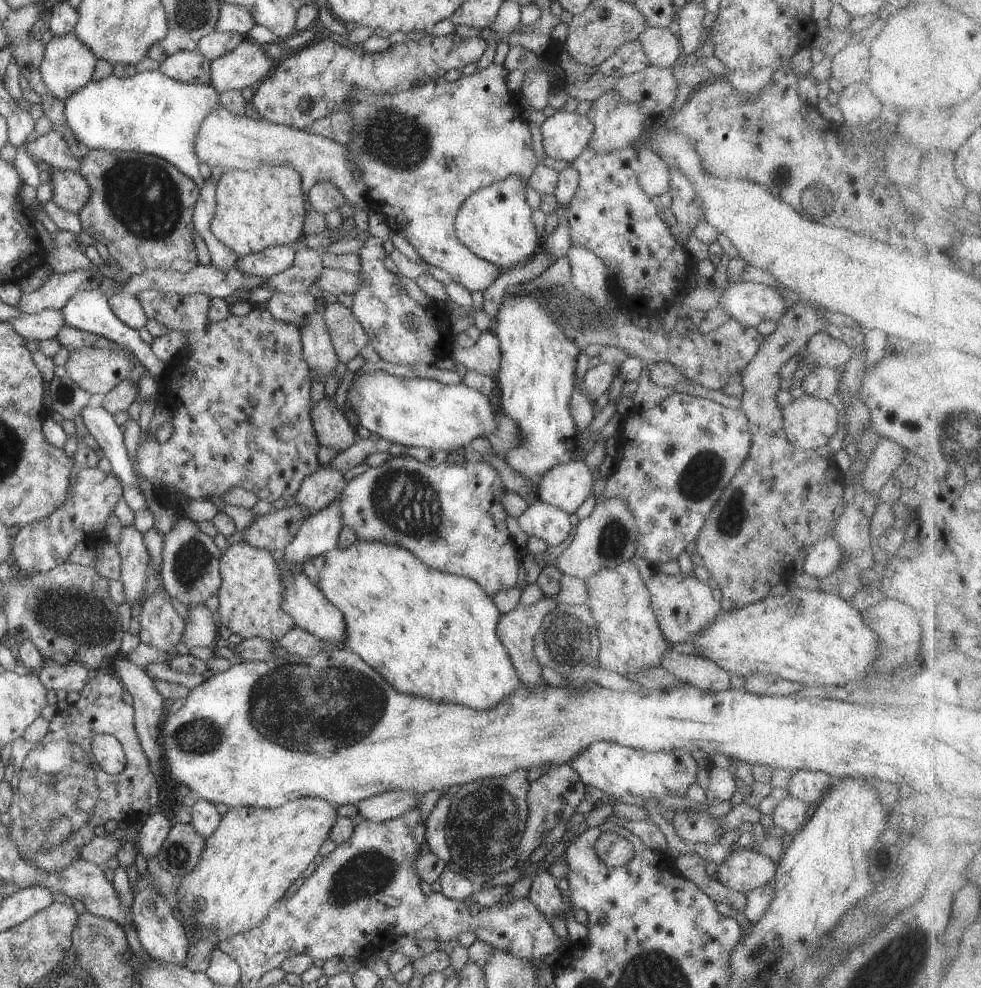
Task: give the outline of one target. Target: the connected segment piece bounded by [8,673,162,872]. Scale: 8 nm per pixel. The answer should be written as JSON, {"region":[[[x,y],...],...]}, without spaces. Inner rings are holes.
{"region":[[[99,673],[95,678],[89,679],[88,684],[79,692],[76,702],[69,704],[64,710],[57,711],[49,721],[50,731],[41,745],[31,743],[23,737],[16,740],[16,744],[10,745],[9,757],[15,760],[15,774],[10,785],[16,798],[9,809],[11,822],[8,828],[12,828],[12,837],[15,838],[20,853],[46,872],[66,868],[68,864],[72,864],[72,860],[81,858],[80,850],[95,836],[94,829],[108,820],[116,820],[118,823],[125,821],[129,824],[138,820],[143,822],[152,810],[161,808],[162,792],[136,734],[134,707],[126,704],[122,698],[124,690],[123,683],[116,675]],[[98,732],[121,739],[124,752],[128,756],[128,766],[125,766],[122,772],[108,774],[97,763],[91,742]]]}

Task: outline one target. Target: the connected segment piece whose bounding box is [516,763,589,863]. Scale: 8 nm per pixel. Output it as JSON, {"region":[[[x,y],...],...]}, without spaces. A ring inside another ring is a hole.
{"region":[[[569,763],[550,767],[546,773],[531,782],[527,794],[529,814],[518,850],[516,850],[517,862],[527,861],[530,854],[544,842],[547,832],[558,824],[568,821],[584,798],[589,798],[586,785]]]}

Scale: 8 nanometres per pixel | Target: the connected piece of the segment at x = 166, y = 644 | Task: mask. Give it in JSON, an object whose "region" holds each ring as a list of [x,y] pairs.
{"region":[[[158,588],[144,604],[139,614],[141,642],[168,652],[181,642],[185,622],[178,615],[168,593]]]}

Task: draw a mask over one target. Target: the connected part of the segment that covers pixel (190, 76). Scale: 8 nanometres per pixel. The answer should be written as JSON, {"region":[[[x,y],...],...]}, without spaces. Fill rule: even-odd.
{"region":[[[180,51],[164,59],[159,66],[160,72],[174,80],[192,84],[192,82],[200,82],[200,84],[210,85],[210,61],[200,51]]]}

